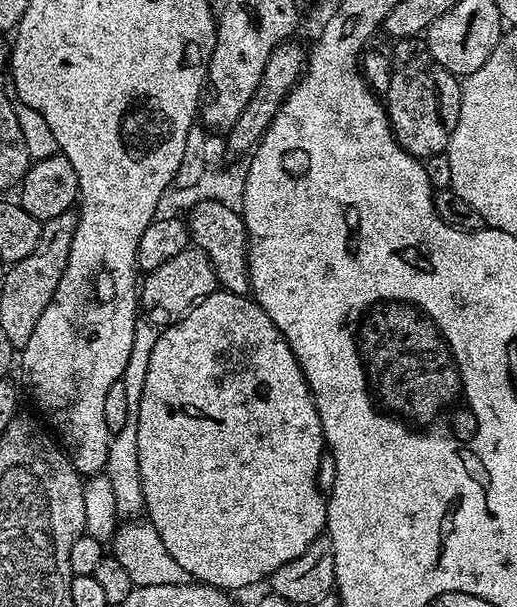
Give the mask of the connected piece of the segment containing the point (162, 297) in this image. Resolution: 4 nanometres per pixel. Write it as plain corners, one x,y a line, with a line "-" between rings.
191,247
180,251
180,255
168,259
168,263
163,263
141,278
140,309
155,326
165,327
190,312
198,302
218,288
218,280
208,255

